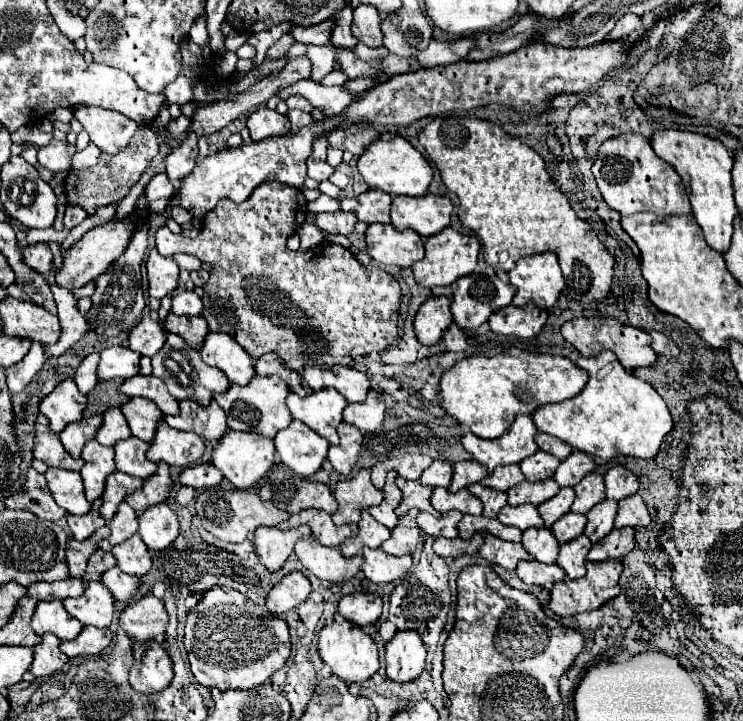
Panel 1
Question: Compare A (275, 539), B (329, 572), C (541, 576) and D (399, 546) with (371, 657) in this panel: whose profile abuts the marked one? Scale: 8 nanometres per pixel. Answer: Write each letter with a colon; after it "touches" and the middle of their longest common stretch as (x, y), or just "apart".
A: apart
B: apart
C: apart
D: apart

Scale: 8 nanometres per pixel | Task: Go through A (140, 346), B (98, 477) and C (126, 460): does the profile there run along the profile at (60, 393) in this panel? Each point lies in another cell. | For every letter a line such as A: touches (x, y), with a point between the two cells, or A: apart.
A: apart
B: apart
C: apart

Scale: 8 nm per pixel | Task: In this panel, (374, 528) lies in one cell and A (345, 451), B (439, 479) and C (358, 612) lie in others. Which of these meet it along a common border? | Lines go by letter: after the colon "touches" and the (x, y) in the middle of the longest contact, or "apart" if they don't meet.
A: apart
B: apart
C: apart

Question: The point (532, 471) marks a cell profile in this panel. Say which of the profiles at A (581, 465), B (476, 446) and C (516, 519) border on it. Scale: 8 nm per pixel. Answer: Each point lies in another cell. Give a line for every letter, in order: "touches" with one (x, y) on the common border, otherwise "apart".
A: touches (555, 468)
B: touches (529, 455)
C: apart

